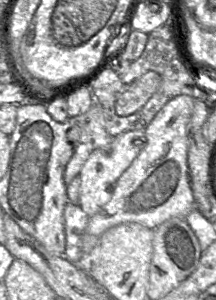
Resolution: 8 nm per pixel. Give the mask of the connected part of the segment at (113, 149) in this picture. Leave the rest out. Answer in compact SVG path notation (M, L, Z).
M133 130L112 137L107 147L95 149L87 158L80 171L79 206L88 217L96 214L112 197L116 182L131 165L145 143L145 131Z

